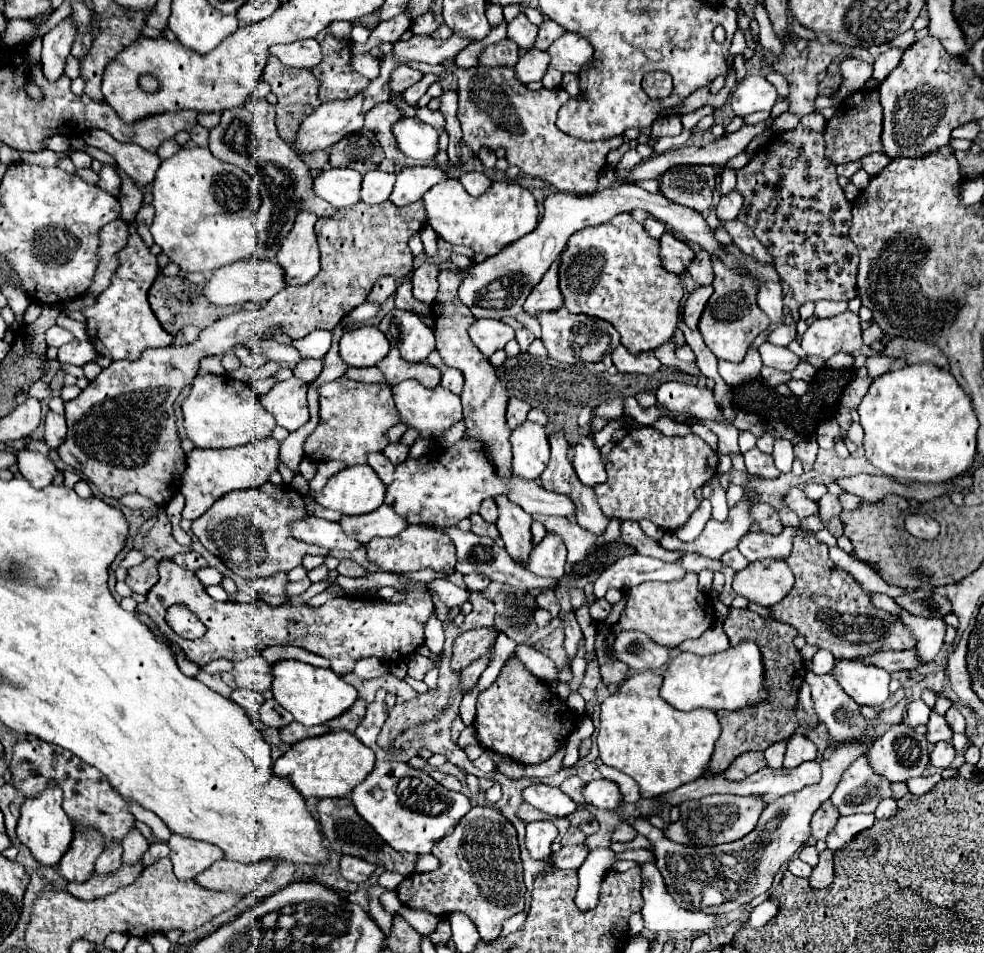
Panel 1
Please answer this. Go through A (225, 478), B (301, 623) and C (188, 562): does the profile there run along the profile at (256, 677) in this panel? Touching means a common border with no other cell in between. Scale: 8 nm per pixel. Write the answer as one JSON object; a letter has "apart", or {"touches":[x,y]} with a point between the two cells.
{"A":"apart","B":{"touches":[247,658]},"C":"apart"}

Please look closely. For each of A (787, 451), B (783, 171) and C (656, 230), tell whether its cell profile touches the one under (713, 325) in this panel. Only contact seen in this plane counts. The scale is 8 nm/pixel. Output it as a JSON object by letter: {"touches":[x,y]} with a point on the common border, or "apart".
{"A":"apart","B":{"touches":[776,271]},"C":"apart"}

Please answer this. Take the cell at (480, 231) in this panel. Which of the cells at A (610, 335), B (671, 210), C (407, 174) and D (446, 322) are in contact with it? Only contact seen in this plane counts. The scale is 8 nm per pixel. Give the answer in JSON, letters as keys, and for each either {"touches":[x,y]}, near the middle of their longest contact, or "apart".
{"A":"apart","B":{"touches":[517,238]},"C":{"touches":[432,186]},"D":"apart"}

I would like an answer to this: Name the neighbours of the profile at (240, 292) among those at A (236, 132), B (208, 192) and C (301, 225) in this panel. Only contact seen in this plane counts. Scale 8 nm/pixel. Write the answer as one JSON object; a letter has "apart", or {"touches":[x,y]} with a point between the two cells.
{"A":{"touches":[263,259]},"B":{"touches":[229,263]},"C":{"touches":[283,271]}}

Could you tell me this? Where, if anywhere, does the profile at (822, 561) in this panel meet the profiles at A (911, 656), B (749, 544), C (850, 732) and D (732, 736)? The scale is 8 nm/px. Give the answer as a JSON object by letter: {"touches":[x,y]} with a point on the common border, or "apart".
{"A":{"touches":[888,650]},"B":{"touches":[791,545]},"C":"apart","D":{"touches":[786,623]}}

